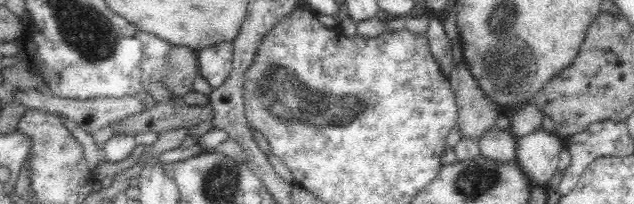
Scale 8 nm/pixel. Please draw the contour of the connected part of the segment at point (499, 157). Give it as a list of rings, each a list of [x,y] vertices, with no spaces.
[[[495,125],[479,140],[480,155],[499,162],[515,160],[516,146],[516,137],[511,129],[499,129]]]

